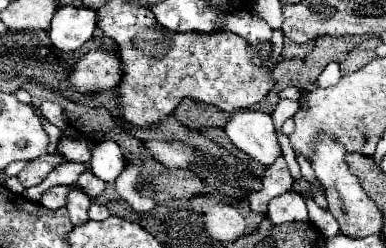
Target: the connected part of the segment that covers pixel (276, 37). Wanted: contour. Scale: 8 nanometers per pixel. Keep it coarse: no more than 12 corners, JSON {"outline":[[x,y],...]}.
{"outline":[[274,30],[271,38],[273,51],[265,67],[274,68],[281,57],[284,35]]}

